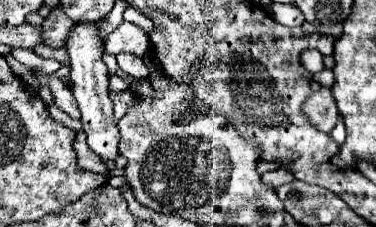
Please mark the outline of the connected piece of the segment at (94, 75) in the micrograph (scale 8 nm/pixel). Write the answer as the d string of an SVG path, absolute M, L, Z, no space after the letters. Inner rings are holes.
M79 22L71 28L65 48L71 56L71 90L81 110L81 122L83 130L87 134L87 144L101 160L113 160L117 156L117 144L119 144L119 130L113 118L113 102L109 98L109 76L107 66L101 60L105 42L99 36L97 22Z

